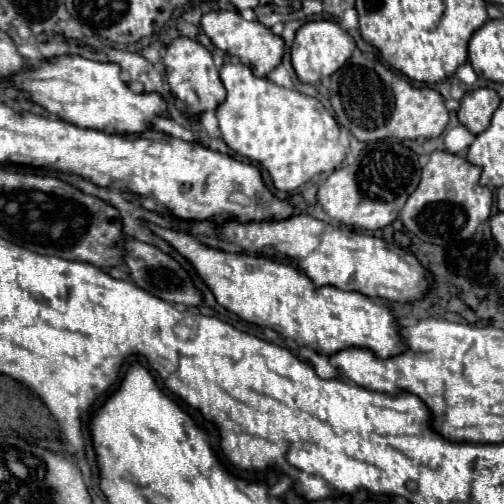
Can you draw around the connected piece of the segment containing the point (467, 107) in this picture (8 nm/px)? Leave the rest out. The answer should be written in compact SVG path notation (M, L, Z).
M476 88L464 94L458 110L458 120L472 132L480 134L488 128L494 110L500 106L500 96L490 88Z

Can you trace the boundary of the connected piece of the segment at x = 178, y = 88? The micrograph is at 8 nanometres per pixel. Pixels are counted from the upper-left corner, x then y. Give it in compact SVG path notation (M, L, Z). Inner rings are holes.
M176 38L164 54L164 66L166 66L166 82L170 84L172 94L184 104L184 112L192 118L198 118L206 110L216 110L226 100L224 84L218 76L218 70L212 62L210 52L190 38Z

